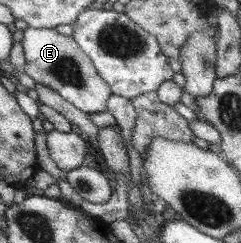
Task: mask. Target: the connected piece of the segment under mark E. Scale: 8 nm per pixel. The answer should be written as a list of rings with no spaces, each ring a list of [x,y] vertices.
[[[31,25],[24,33],[22,42],[28,59],[26,73],[31,78],[59,91],[65,99],[87,113],[103,113],[108,110],[109,99],[114,94],[113,88],[99,72],[93,58],[73,36],[64,36],[56,28],[37,29]]]

